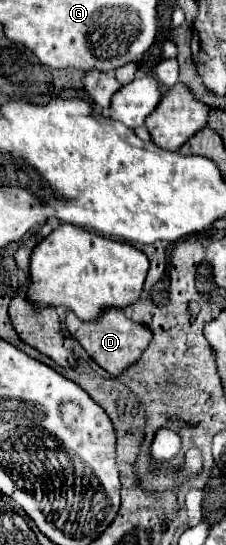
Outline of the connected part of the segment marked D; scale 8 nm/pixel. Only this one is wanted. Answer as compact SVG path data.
M106 308L96 320L90 320L90 322L84 322L76 314L68 312L66 328L82 344L82 348L88 352L88 356L112 376L118 376L128 366L132 366L140 358L142 350L148 346L148 342L152 338L152 332L144 324L132 322L130 318L124 316L124 312L120 308Z

